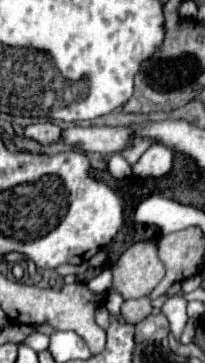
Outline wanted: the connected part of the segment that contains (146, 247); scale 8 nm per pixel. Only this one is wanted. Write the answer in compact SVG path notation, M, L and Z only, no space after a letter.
M156 241L134 243L132 247L128 247L122 253L122 257L118 259L118 265L120 267L112 273L114 275L112 289L120 291L124 299L136 299L136 297L142 297L142 295L150 293L160 283L160 279L164 277L164 265L162 265L162 261L156 255Z

